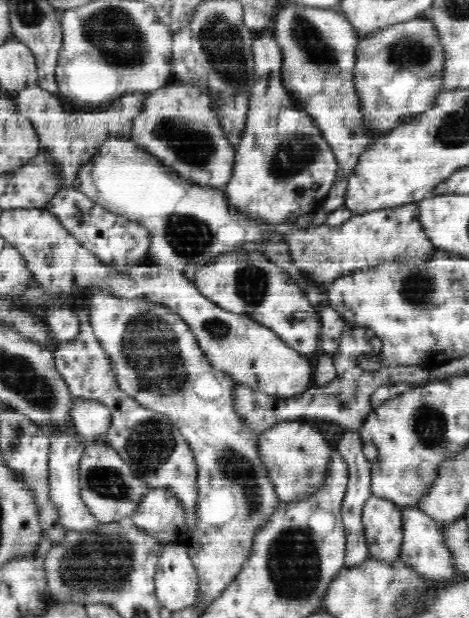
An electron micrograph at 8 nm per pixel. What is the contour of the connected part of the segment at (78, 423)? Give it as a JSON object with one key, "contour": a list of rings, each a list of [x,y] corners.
{"contour":[[[75,397],[71,402],[70,425],[87,441],[104,440],[111,426],[110,410],[96,400]]]}

